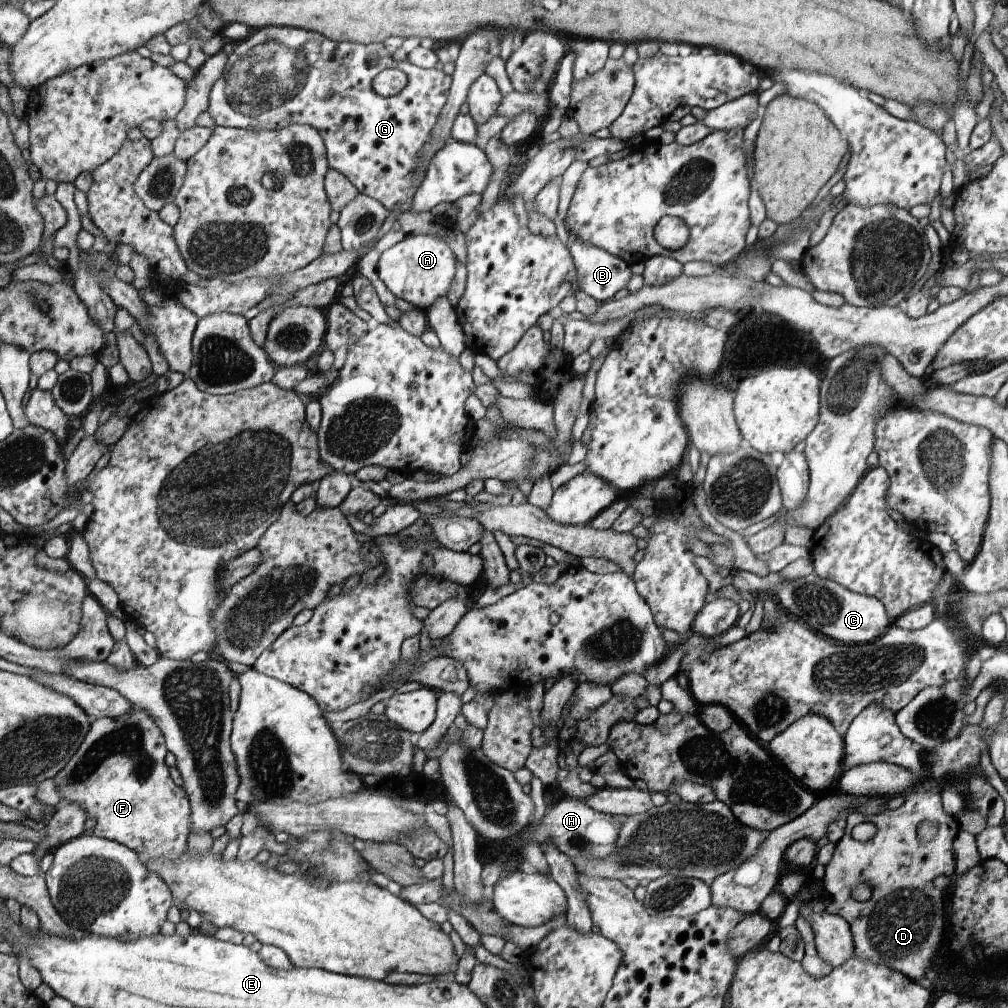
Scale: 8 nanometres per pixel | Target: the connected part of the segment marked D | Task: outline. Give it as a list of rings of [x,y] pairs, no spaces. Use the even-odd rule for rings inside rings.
[[[931,791],[913,792],[904,795],[904,798],[904,804],[896,810],[887,809],[869,815],[857,811],[849,814],[844,836],[835,844],[834,854],[825,866],[823,882],[828,906],[824,911],[846,920],[853,935],[855,952],[860,958],[870,958],[878,964],[888,964],[892,970],[898,970],[904,976],[920,983],[920,980],[926,977],[926,970],[935,965],[936,944],[942,944],[942,936],[948,934],[949,914],[944,908],[943,890],[936,888],[934,880],[938,876],[950,877],[955,874],[953,844],[960,827],[957,817],[944,813],[940,794]],[[860,822],[872,822],[878,828],[876,836],[870,840],[856,840],[851,830]],[[922,822],[938,824],[936,836],[928,842],[918,840],[918,826]],[[864,882],[872,886],[872,896],[868,902],[856,902],[852,898],[852,888]]]

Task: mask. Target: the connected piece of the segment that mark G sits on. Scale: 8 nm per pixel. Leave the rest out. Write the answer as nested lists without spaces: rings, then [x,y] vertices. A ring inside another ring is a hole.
[[[292,26],[260,28],[244,41],[234,44],[225,75],[210,92],[208,113],[215,125],[240,129],[274,131],[296,124],[308,125],[324,138],[329,169],[344,174],[359,193],[380,201],[390,211],[409,213],[416,190],[424,178],[417,178],[417,161],[420,160],[417,155],[425,147],[430,132],[441,117],[442,108],[449,99],[453,77],[434,67],[424,69],[410,62],[394,62],[391,57],[383,43],[364,45],[332,41],[318,32]],[[373,55],[378,59],[375,66],[368,63]],[[387,69],[399,69],[406,74],[408,84],[400,94],[380,96],[371,86],[376,74]]]

